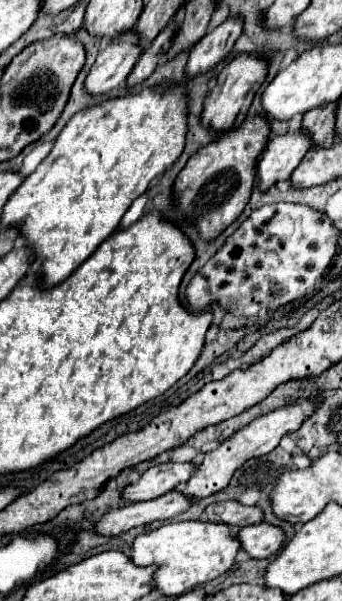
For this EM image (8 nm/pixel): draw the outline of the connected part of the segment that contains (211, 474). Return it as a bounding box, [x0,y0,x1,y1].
[176,399,318,499]

